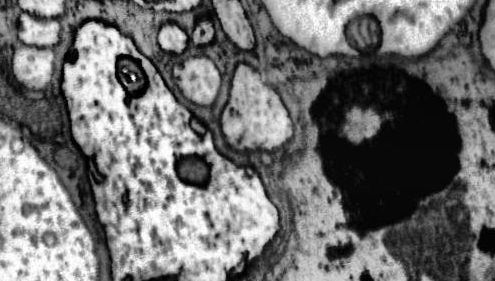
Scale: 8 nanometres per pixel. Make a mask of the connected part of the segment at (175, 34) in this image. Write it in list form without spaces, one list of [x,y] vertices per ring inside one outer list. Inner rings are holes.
[[[165,23],[161,27],[161,31],[159,31],[159,47],[165,53],[181,55],[187,49],[187,43],[189,43],[189,37],[187,37],[187,33],[179,25]]]

